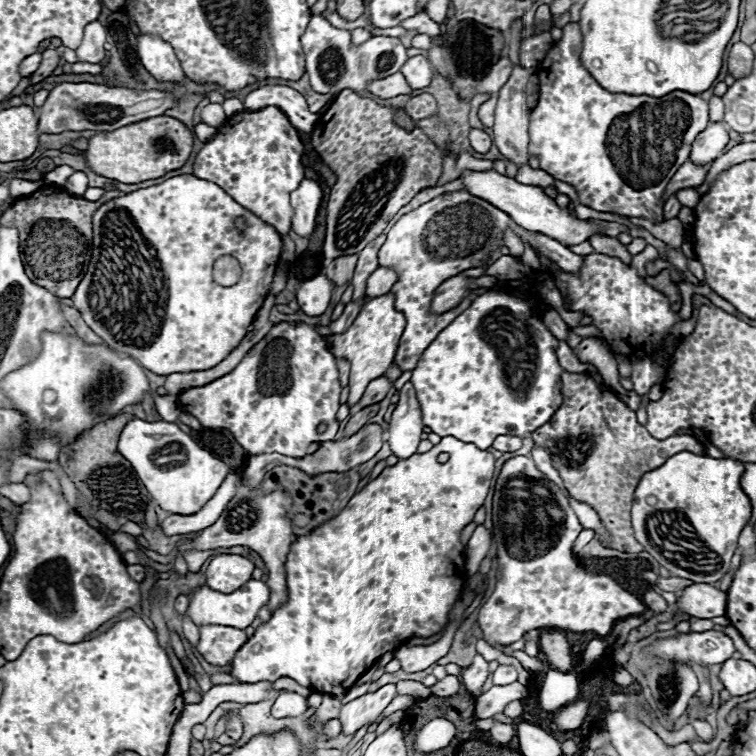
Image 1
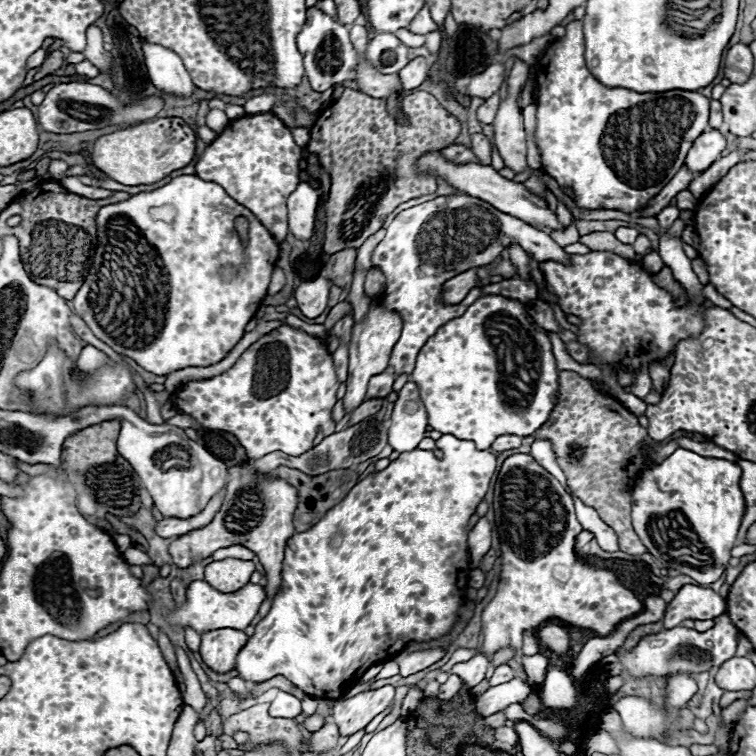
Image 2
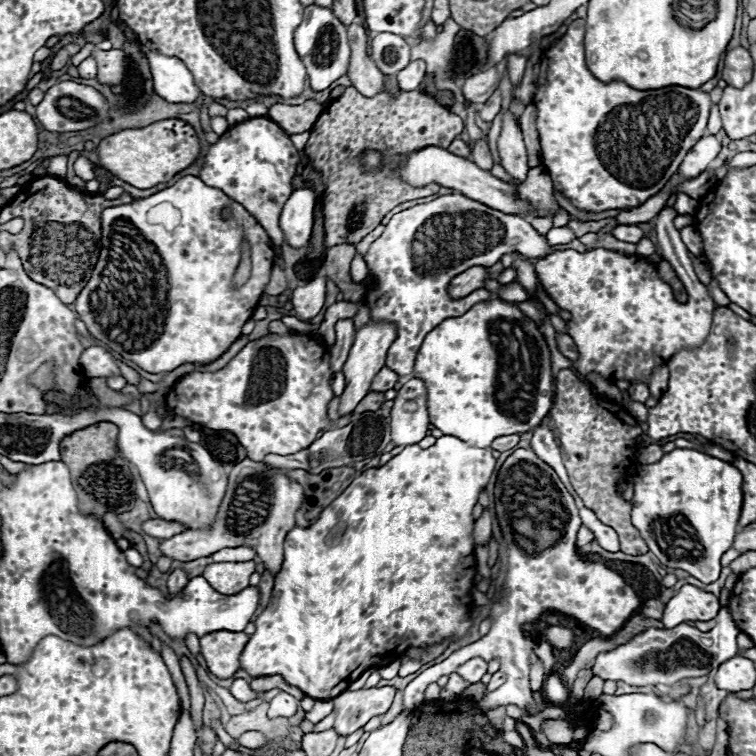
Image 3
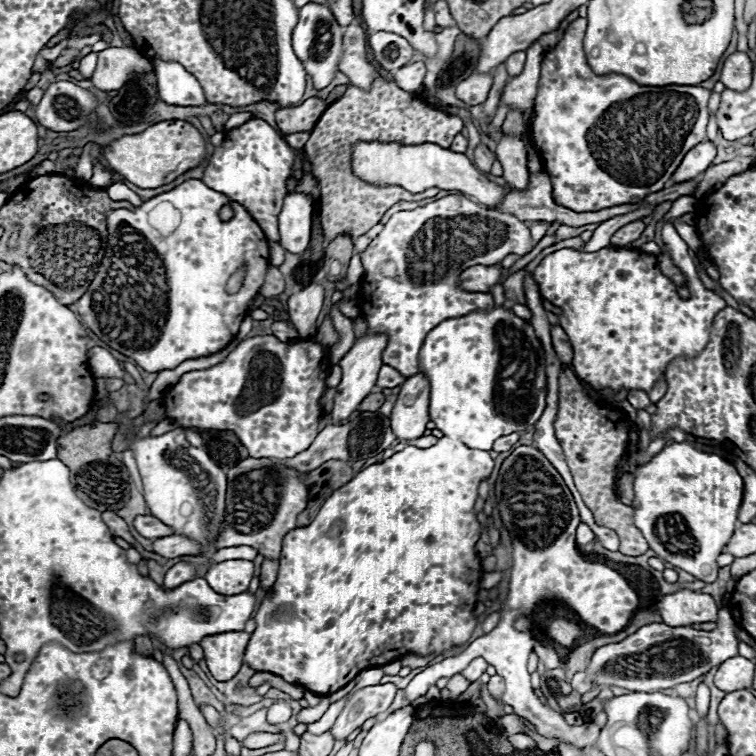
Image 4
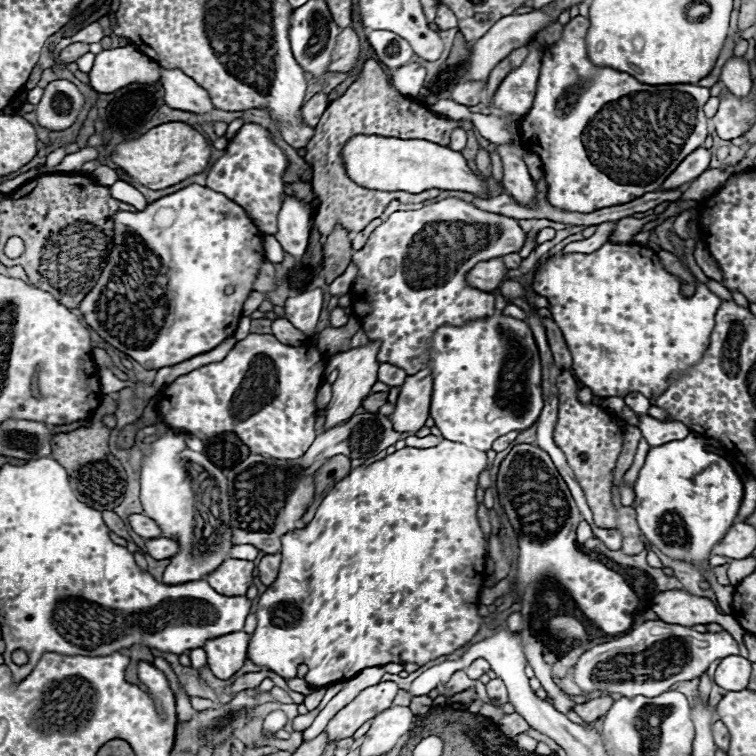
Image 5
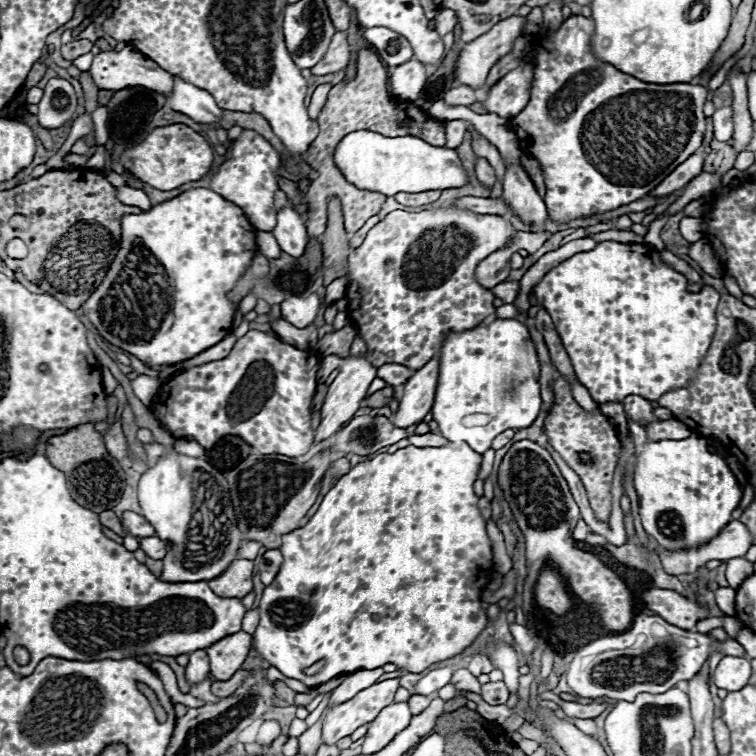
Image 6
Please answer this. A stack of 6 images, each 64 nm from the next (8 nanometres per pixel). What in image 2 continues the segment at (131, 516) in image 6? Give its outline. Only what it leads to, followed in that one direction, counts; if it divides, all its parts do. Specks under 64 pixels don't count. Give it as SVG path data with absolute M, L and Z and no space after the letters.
M222 488L210 500L210 504L200 514L196 514L196 516L190 516L190 518L164 518L162 522L156 522L156 532L162 538L176 538L176 536L182 536L186 532L192 532L192 530L208 526L214 520L216 512L220 510L220 506L224 502L224 496L226 496L226 488Z

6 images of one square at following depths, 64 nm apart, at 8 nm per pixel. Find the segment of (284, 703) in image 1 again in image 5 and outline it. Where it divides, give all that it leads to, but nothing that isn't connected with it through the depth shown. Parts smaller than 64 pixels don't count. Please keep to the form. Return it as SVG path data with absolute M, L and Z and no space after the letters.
M274 710L274 712L270 712L270 714L264 718L264 734L270 736L270 734L278 732L280 728L286 726L286 722L288 722L286 712L282 712L282 710Z

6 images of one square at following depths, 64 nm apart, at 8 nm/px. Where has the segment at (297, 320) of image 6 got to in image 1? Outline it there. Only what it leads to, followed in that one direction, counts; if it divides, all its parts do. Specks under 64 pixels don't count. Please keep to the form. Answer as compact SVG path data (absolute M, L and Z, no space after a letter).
M314 276L310 280L306 280L298 292L296 292L296 298L298 298L298 304L300 308L308 314L308 316L320 316L328 304L330 304L330 294L334 290L334 284L326 278L326 276Z

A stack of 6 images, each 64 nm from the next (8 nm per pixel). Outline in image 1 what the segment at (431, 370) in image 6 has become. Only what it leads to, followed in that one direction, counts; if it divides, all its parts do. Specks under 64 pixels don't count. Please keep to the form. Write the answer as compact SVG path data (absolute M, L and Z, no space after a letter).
M406 382L400 390L400 402L396 404L396 410L390 418L390 428L388 428L388 434L390 434L388 444L394 456L398 456L400 460L410 458L420 444L422 432L424 432L424 426L422 426L422 414L418 408L416 392L412 384Z

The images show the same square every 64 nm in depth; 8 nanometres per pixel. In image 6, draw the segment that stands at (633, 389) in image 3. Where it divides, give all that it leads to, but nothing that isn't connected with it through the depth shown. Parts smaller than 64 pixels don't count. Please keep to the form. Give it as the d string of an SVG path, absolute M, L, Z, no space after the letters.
M626 396L622 400L622 404L624 404L626 414L634 422L640 422L642 426L646 426L646 424L650 424L650 422L656 420L654 414L652 414L652 404L646 398L642 398L642 396Z

